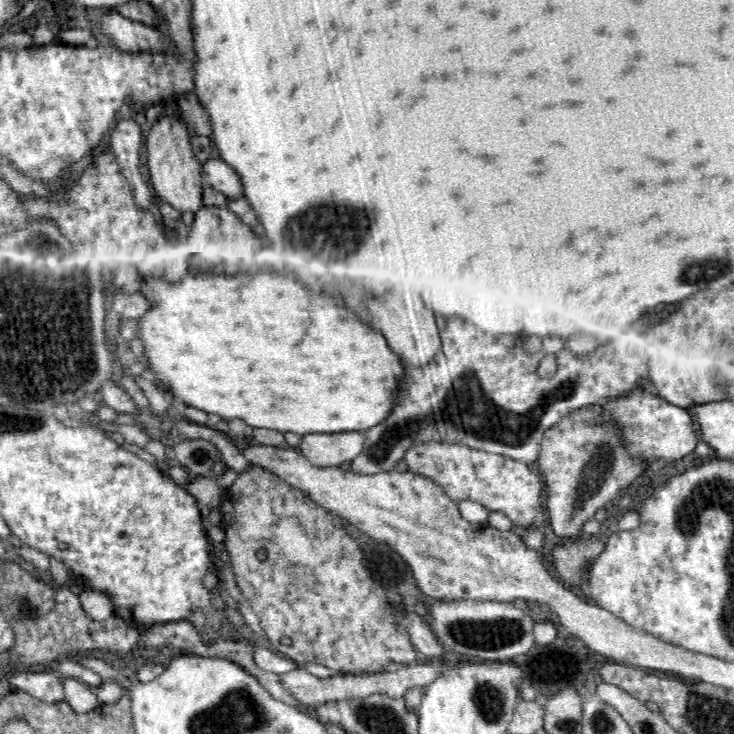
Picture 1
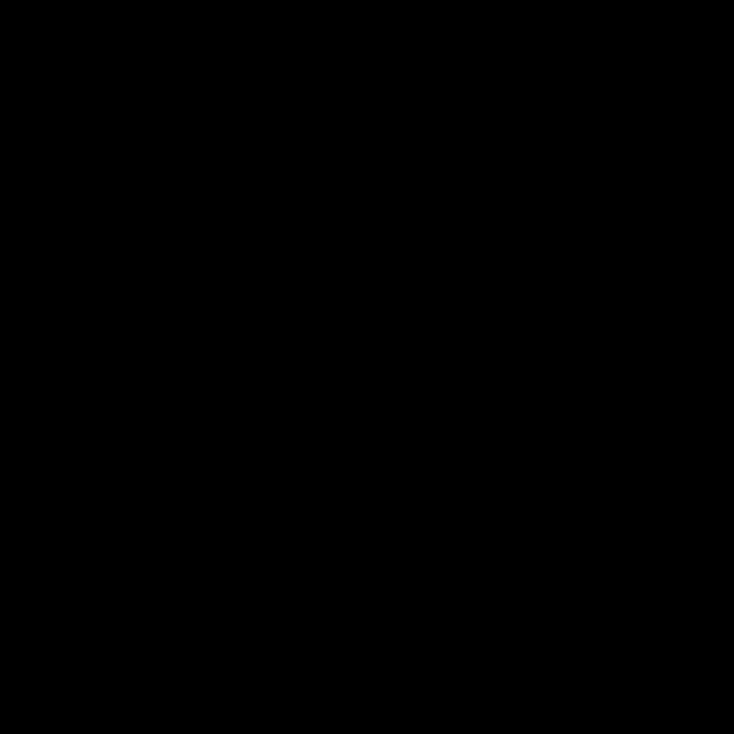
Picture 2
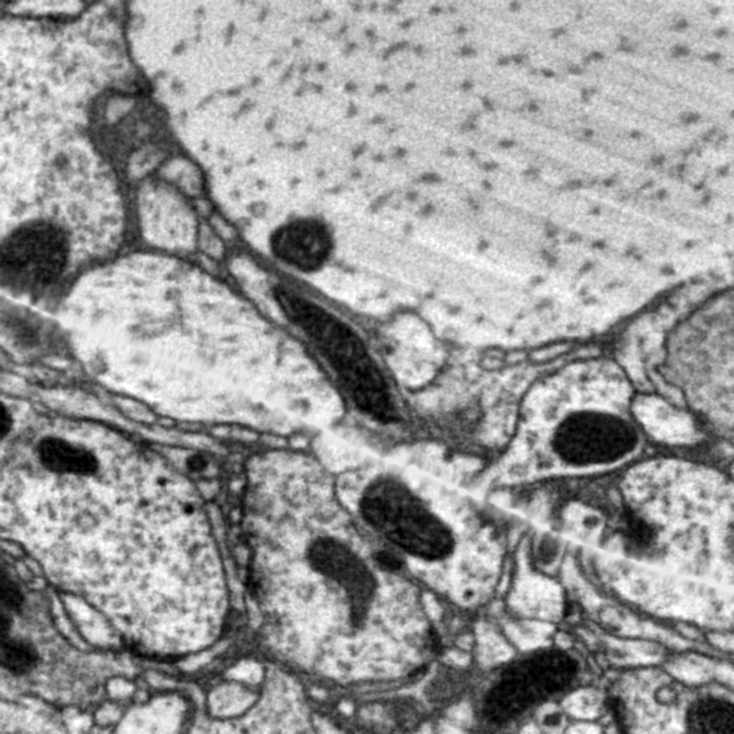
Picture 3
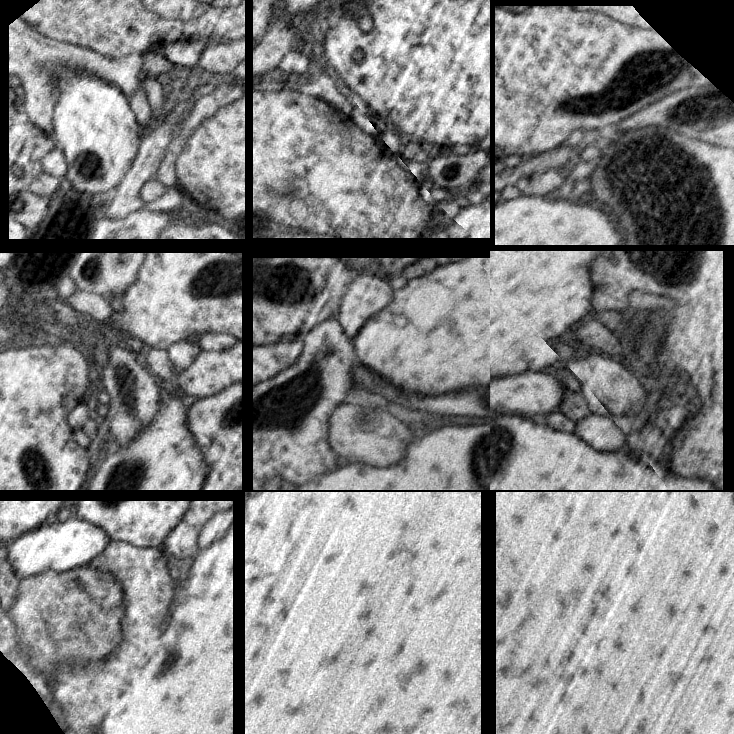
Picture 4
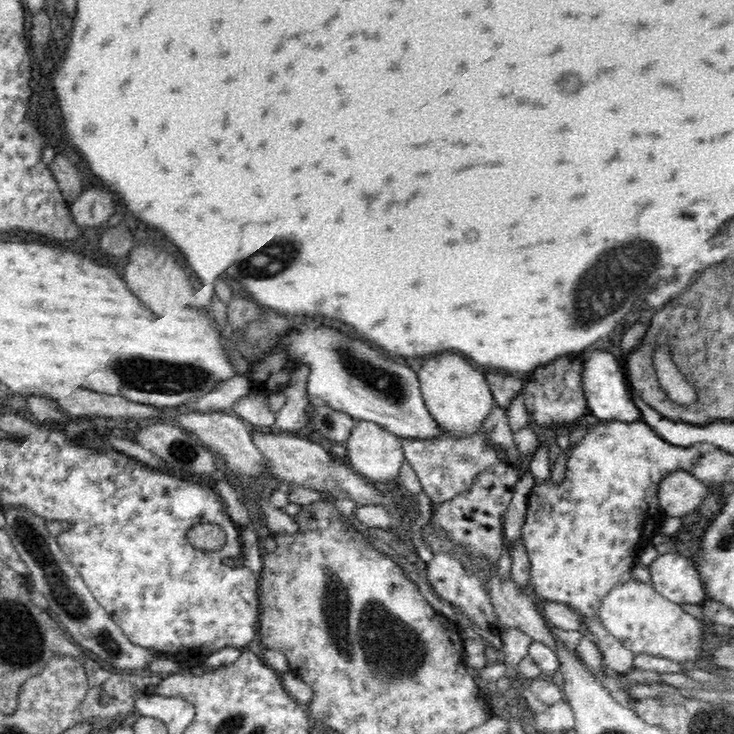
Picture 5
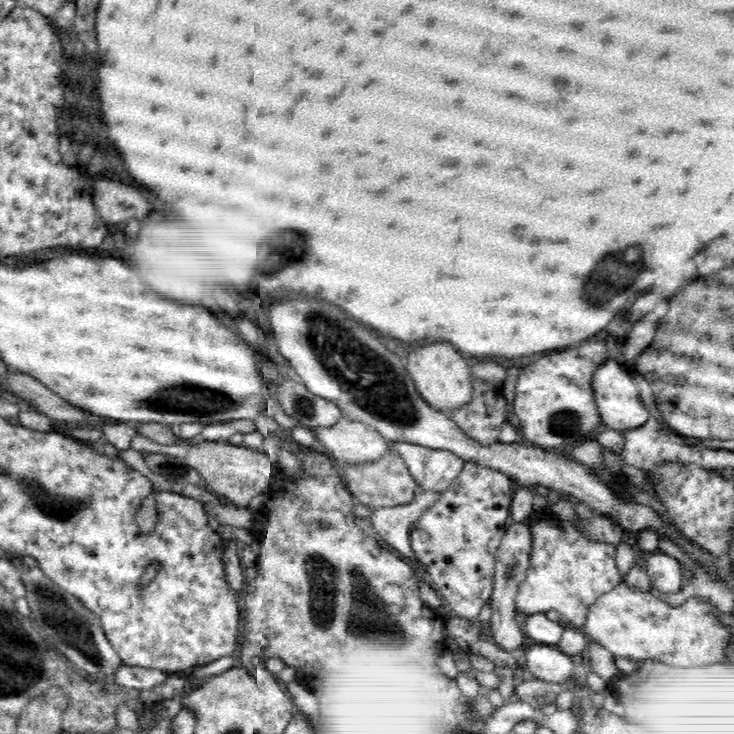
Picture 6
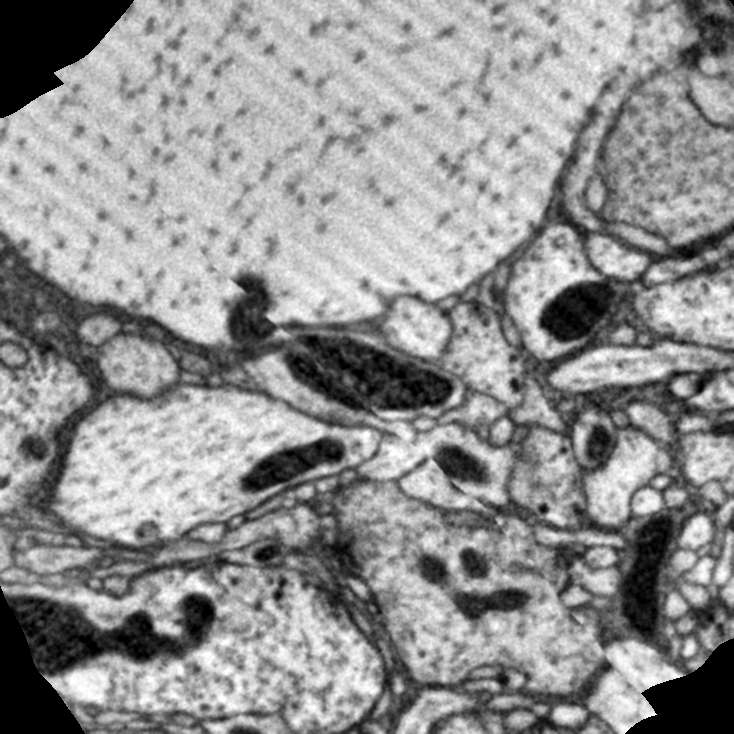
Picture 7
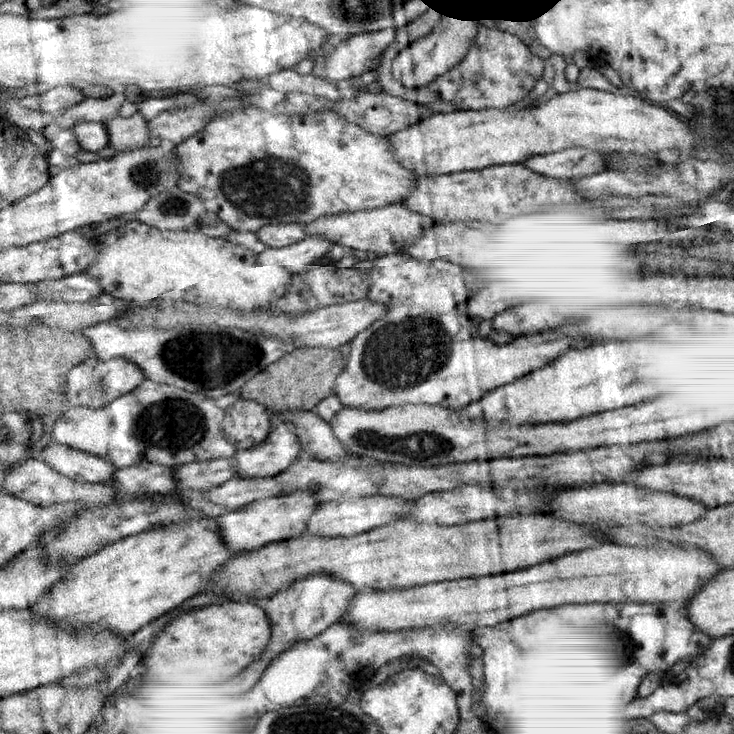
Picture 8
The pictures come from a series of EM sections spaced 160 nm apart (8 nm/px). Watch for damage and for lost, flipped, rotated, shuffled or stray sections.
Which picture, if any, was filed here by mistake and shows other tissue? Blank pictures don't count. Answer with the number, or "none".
8

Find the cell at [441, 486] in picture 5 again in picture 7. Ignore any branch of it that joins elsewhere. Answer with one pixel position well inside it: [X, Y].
[480, 408]

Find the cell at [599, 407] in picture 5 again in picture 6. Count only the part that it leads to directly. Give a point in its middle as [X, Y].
[617, 398]

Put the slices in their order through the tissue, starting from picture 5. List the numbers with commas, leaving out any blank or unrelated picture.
5, 6, 7, 3, 4, 1

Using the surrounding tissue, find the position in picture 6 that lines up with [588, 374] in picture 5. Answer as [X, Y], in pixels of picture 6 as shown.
[578, 371]

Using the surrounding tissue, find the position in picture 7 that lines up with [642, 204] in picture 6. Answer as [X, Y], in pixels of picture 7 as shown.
[515, 87]

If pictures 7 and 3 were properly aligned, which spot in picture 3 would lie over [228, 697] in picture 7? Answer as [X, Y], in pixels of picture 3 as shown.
[81, 569]

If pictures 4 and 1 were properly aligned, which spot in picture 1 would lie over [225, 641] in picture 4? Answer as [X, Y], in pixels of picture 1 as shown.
[626, 252]

